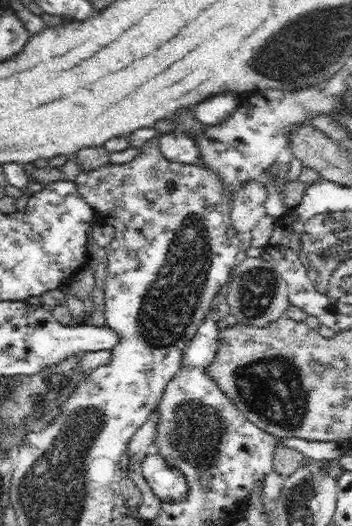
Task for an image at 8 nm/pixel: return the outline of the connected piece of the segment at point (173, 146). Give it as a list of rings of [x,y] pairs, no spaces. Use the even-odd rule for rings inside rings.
[[[166,133],[158,137],[158,144],[161,153],[169,161],[177,161],[183,164],[195,164],[200,158],[200,149],[196,141],[183,134]]]

